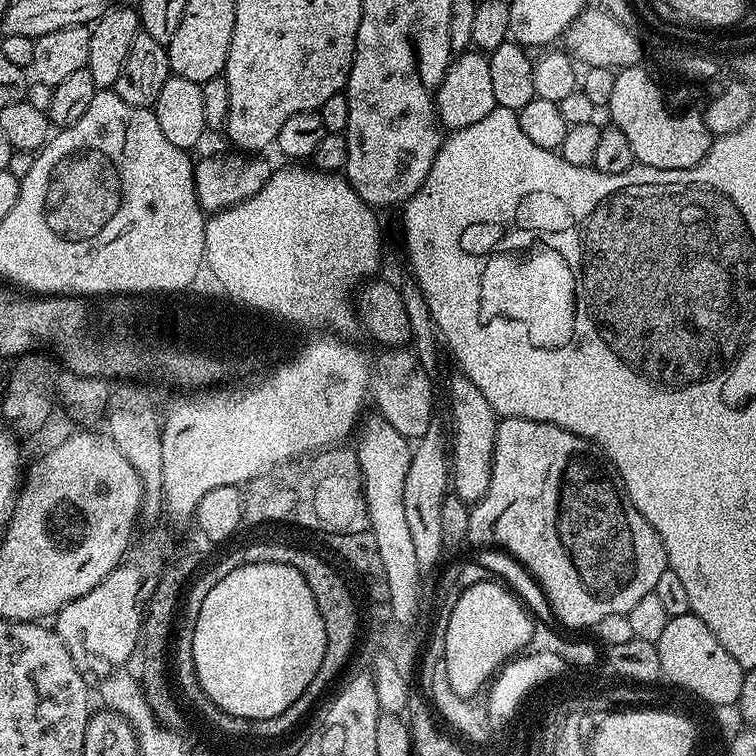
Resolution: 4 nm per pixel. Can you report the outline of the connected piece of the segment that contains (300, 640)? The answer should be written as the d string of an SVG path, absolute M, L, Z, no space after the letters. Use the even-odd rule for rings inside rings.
M258 562L257 564L242 564L237 569L230 571L208 594L202 602L201 609L193 626L193 660L192 666L196 671L195 680L200 684L215 707L223 712L223 715L244 719L270 719L282 710L289 708L306 690L310 682L318 674L322 666L322 658L326 654L326 626L322 626L322 614L318 614L318 606L314 602L314 594L310 594L310 586L306 586L306 578L294 566L279 564L278 562Z

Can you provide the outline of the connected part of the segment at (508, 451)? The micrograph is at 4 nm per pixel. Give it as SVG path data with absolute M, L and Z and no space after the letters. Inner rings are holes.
M503 417L496 426L490 490L471 510L468 540L503 549L520 561L540 584L555 619L568 628L592 630L610 614L627 614L646 594L656 591L658 578L669 571L660 536L635 508L612 461L591 440L562 426Z

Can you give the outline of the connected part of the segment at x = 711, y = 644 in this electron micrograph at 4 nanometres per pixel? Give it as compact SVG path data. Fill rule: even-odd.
M696 616L671 617L666 622L666 630L662 630L662 638L658 638L655 645L658 658L662 658L662 667L668 669L671 679L680 680L680 684L687 688L696 688L696 692L708 696L708 700L726 702L729 706L739 701L745 669Z

